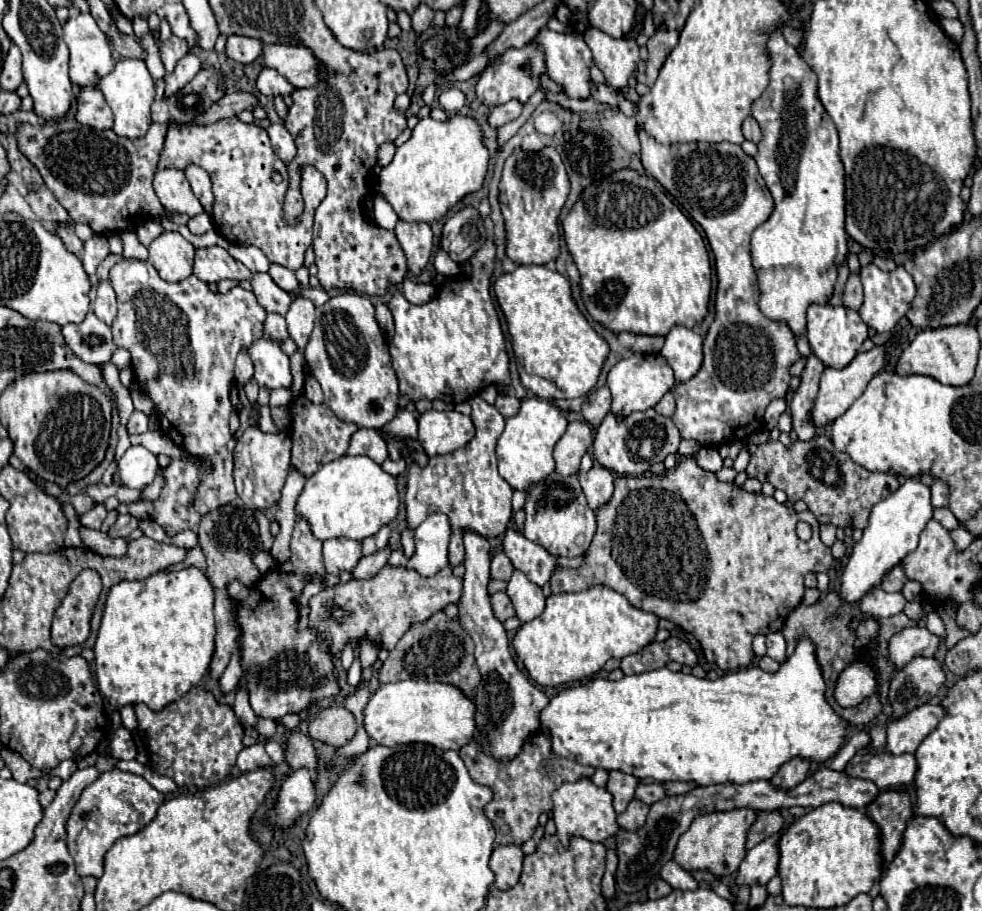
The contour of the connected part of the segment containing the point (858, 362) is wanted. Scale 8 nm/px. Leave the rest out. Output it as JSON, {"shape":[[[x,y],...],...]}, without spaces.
{"shape":[[[876,346],[870,352],[858,352],[856,358],[842,370],[826,368],[822,374],[822,380],[820,380],[820,392],[810,410],[810,424],[814,424],[816,428],[822,428],[822,426],[834,422],[838,416],[842,416],[852,406],[852,402],[864,392],[866,384],[874,378],[874,374],[880,372],[882,364],[884,364],[884,346]]]}

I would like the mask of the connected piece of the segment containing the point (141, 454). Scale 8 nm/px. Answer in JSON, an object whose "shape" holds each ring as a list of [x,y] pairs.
{"shape":[[[130,446],[118,460],[118,470],[124,486],[144,490],[158,472],[158,460],[144,446]]]}

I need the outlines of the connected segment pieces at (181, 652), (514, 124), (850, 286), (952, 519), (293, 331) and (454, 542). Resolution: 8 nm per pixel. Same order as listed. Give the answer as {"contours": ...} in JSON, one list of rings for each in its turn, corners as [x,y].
{"contours":[[[[190,566],[178,572],[160,570],[146,580],[116,582],[108,592],[94,646],[100,694],[118,708],[142,702],[150,710],[162,710],[168,702],[182,698],[192,686],[198,686],[212,660],[214,634],[214,588],[200,568]]],[[[521,115],[516,120],[513,120],[512,122],[500,127],[498,130],[497,138],[498,145],[502,146],[506,141],[508,141],[512,136],[514,136],[514,132],[520,129],[520,127],[522,127],[523,125],[523,115]]],[[[850,274],[848,282],[846,282],[846,288],[844,288],[844,298],[842,298],[844,306],[848,306],[852,310],[860,310],[862,298],[864,298],[864,294],[862,294],[860,278],[856,274]]],[[[936,508],[934,510],[934,520],[940,522],[946,530],[954,530],[954,528],[960,528],[960,522],[958,518],[948,510],[948,508]]],[[[296,296],[294,302],[290,304],[288,314],[286,314],[290,338],[294,338],[294,342],[298,344],[300,350],[306,346],[308,336],[310,336],[310,332],[312,332],[314,308],[316,308],[316,306],[312,304],[312,300],[308,300],[308,298],[304,298],[304,296]]],[[[460,532],[452,534],[452,538],[450,538],[450,554],[448,554],[448,558],[450,558],[450,566],[456,566],[456,564],[460,564],[464,560],[464,542],[462,542]]]]}

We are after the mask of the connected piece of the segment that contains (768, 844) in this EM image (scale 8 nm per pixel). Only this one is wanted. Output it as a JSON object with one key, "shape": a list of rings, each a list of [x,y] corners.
{"shape":[[[782,832],[762,840],[756,844],[744,858],[738,870],[738,884],[768,884],[772,876],[778,874],[778,862],[780,862],[780,836]]]}

